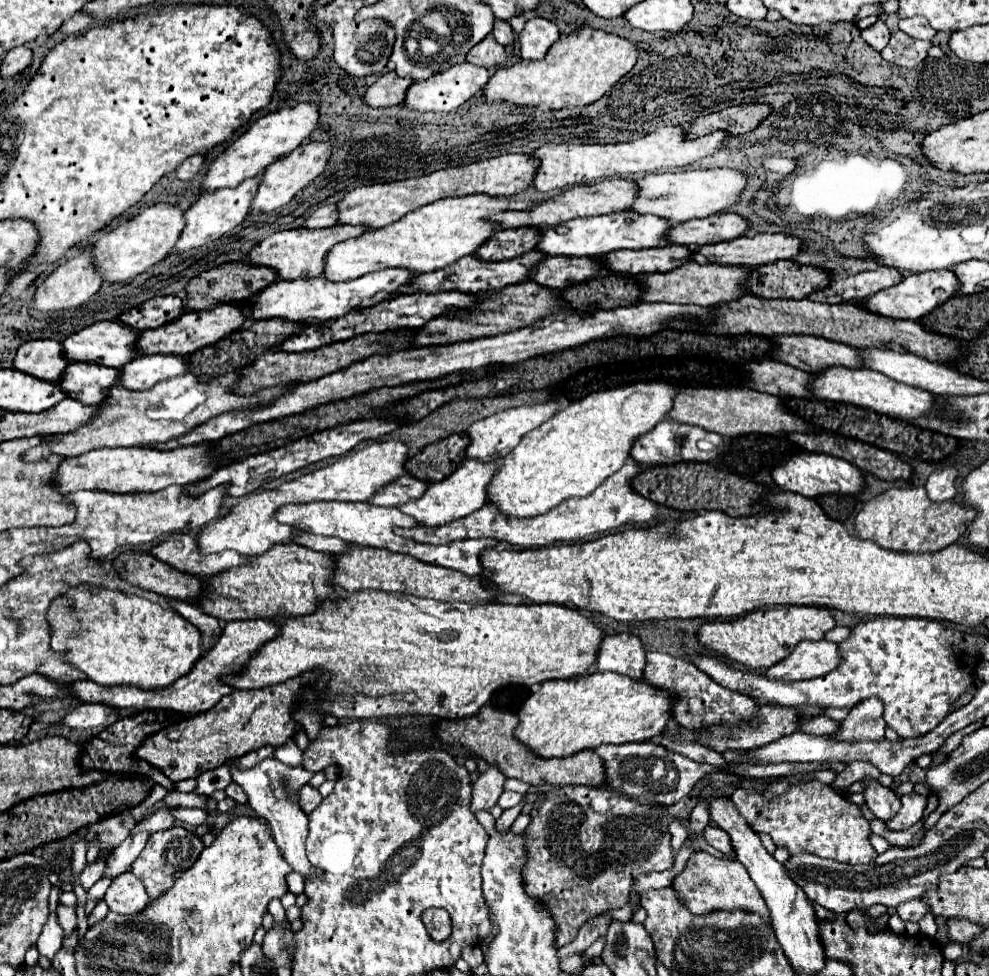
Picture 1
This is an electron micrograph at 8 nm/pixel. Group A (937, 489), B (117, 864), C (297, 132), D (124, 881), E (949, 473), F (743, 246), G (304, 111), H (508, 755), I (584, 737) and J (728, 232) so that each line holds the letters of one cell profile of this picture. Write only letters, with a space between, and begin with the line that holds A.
A E
B
C G
D
F
H
I
J

